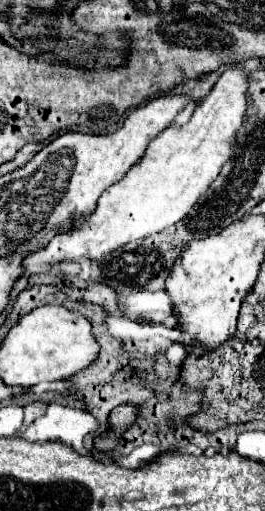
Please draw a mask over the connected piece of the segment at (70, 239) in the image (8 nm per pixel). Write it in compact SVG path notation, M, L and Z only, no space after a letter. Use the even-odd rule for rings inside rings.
M228 68L214 84L206 100L196 106L186 126L172 124L164 132L160 132L150 142L140 164L136 164L120 182L104 190L98 200L96 212L92 216L76 220L72 232L54 236L48 246L30 254L24 260L24 268L46 262L78 260L80 256L100 260L104 254L114 252L128 242L136 242L144 236L162 232L182 220L198 202L198 198L208 190L208 184L216 180L220 168L232 154L236 132L244 124L246 88L246 74L238 68Z

